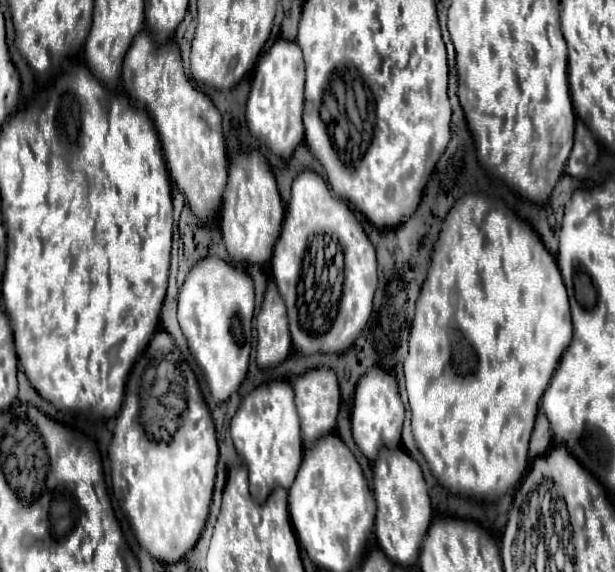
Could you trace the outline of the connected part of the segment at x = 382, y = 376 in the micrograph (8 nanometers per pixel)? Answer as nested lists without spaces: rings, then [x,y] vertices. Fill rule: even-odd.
[[[370,368],[370,372],[366,372],[366,376],[362,376],[362,380],[358,382],[356,396],[354,396],[354,408],[352,408],[354,442],[368,460],[376,460],[382,446],[386,448],[400,446],[404,412],[406,410],[398,394],[398,384],[396,384],[394,374],[382,368]]]

